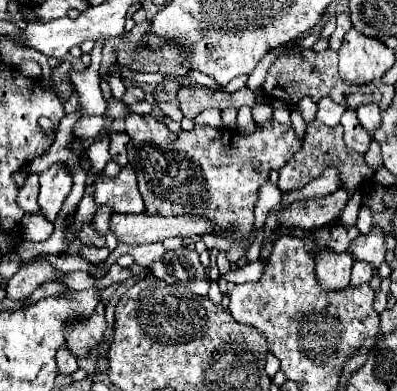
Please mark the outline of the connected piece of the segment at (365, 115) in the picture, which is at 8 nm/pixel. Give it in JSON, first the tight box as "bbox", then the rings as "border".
{"bbox":[357,104,381,132],"border":[[[361,104],[357,110],[357,118],[367,132],[373,132],[381,122],[381,110],[377,104]]]}

